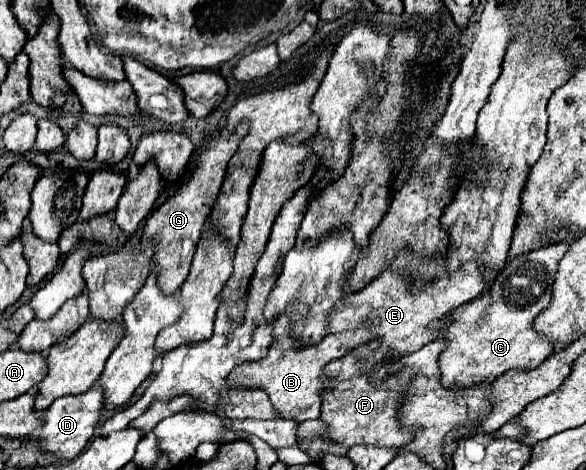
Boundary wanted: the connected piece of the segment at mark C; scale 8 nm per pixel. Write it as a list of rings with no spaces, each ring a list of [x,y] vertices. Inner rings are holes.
[[[560,241],[554,245],[542,247],[538,251],[530,251],[530,255],[526,255],[522,259],[514,259],[514,263],[508,263],[506,269],[502,269],[502,273],[494,279],[492,287],[486,293],[482,293],[474,301],[462,305],[454,313],[454,319],[450,319],[450,323],[444,323],[446,329],[442,331],[442,335],[438,335],[442,339],[446,339],[446,351],[438,359],[440,371],[442,371],[442,385],[470,387],[470,385],[478,385],[484,381],[490,383],[506,369],[538,367],[538,363],[542,363],[544,359],[548,359],[552,355],[554,345],[546,335],[542,335],[534,329],[534,319],[550,305],[554,273],[558,269],[560,259],[568,251],[568,247],[570,247],[570,243]]]

